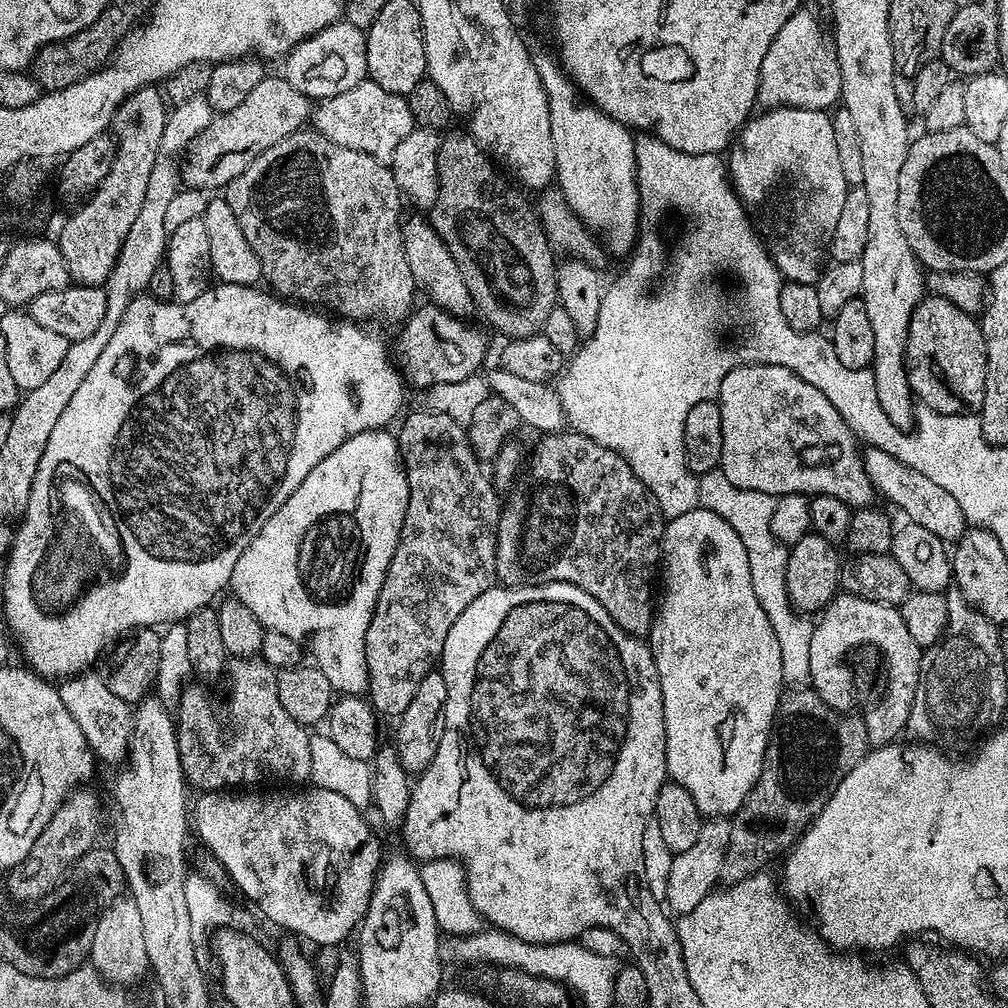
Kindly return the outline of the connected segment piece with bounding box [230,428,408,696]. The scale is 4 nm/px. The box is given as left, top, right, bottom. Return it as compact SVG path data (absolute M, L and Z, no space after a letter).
M375 428L362 434L354 434L350 438L346 438L346 442L342 442L342 446L338 446L338 450L326 454L326 458L322 458L322 462L318 462L318 466L314 466L314 470L310 470L310 474L306 474L306 478L302 478L298 490L294 490L294 494L290 494L290 498L286 498L286 502L282 502L282 506L273 514L270 522L266 522L266 526L262 526L262 530L258 530L258 534L252 539L250 546L246 546L246 550L242 550L238 562L234 562L234 574L230 585L231 595L245 604L265 630L278 630L278 634L287 634L289 638L303 642L310 656L316 659L313 661L318 662L322 674L326 674L326 679L330 682L333 693L336 694L364 696L368 691L366 630L370 626L370 618L374 614L374 606L378 602L378 594L382 590L382 582L386 578L390 558L394 558L402 522L406 518L408 479L404 473L404 462L400 459L399 439L393 433L391 436L390 433L391 431L383 428Z

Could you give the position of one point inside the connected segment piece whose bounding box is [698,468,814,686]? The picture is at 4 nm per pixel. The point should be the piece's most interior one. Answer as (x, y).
(749, 511)

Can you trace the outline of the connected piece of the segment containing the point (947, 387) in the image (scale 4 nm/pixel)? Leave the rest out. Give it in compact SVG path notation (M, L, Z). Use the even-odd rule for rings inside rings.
M928 294L916 305L908 327L904 365L908 367L908 381L912 387L913 397L923 407L932 408L942 414L962 416L975 413L983 406L986 382L984 367L988 365L986 342L980 329L979 319L971 312L958 310L954 302L935 294Z

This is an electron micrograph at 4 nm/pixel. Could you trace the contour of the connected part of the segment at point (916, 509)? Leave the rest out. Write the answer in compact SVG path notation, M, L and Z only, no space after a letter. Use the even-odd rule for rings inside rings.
M868 446L863 449L862 455L864 469L872 487L881 497L885 496L898 511L904 512L903 519L907 523L923 526L930 530L930 534L945 542L955 542L964 535L966 521L962 506L958 506L958 502L948 491L942 490L942 486L937 486L931 478L926 478L926 474L918 474L918 470L906 466L906 462L898 462L898 458L886 454L886 450Z

